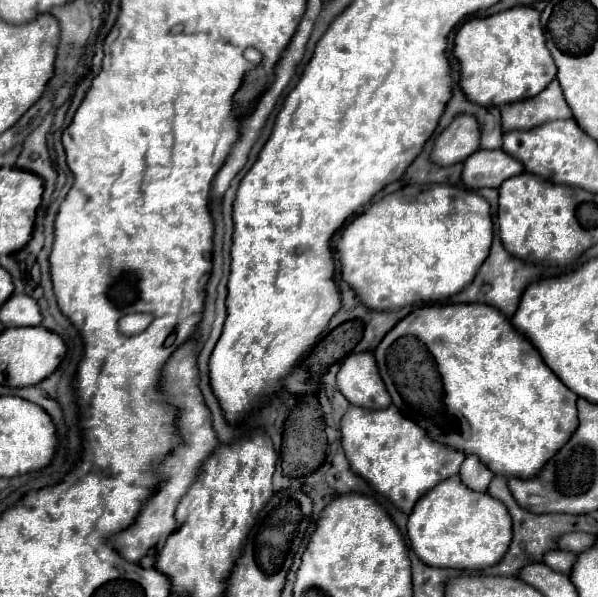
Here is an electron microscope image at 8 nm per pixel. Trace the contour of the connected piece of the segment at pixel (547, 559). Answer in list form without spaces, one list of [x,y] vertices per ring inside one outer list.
[[[552,550],[552,552],[546,552],[544,554],[544,564],[550,566],[552,570],[556,572],[562,572],[562,574],[568,574],[576,556],[572,552],[564,552],[564,550]]]

